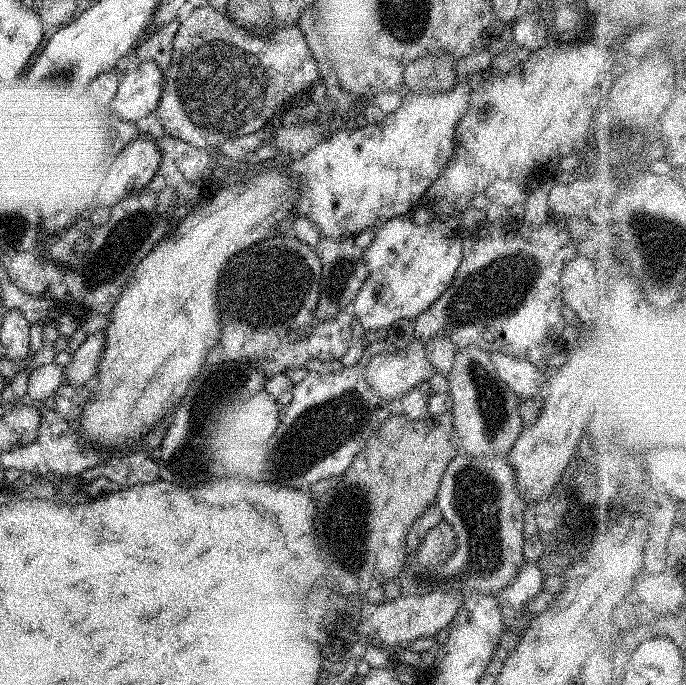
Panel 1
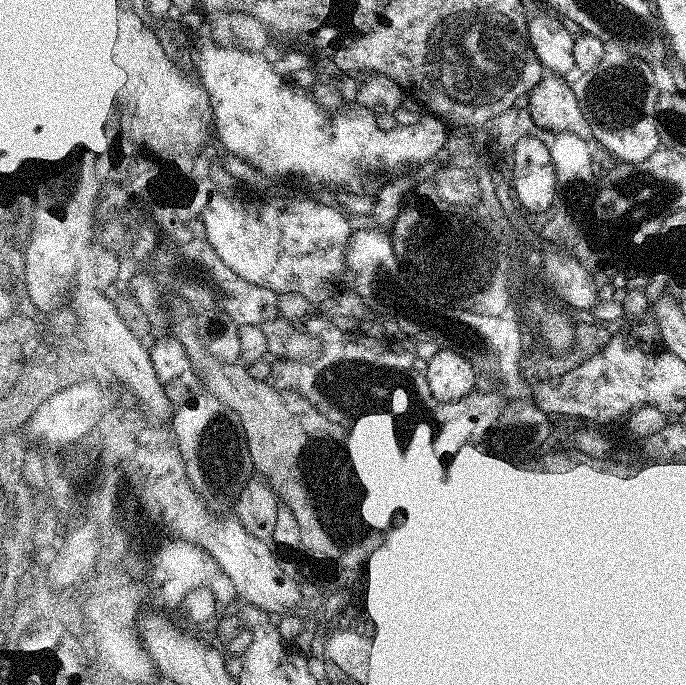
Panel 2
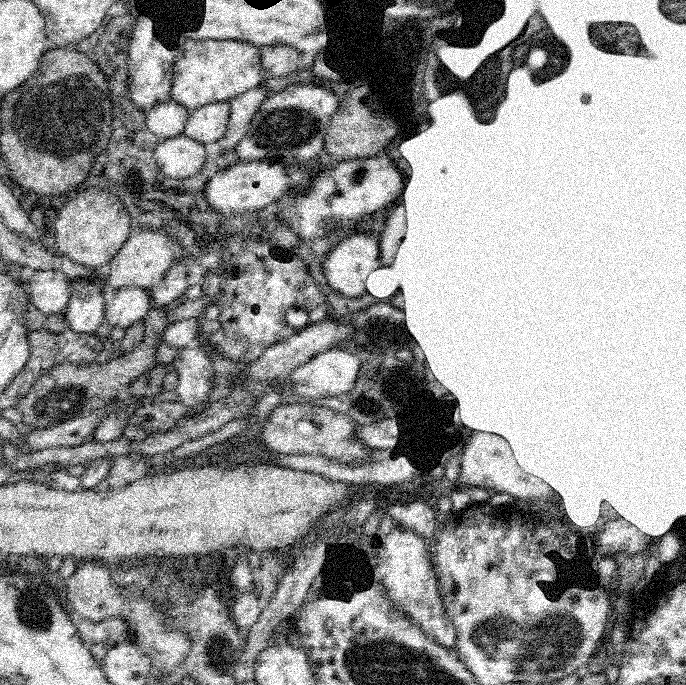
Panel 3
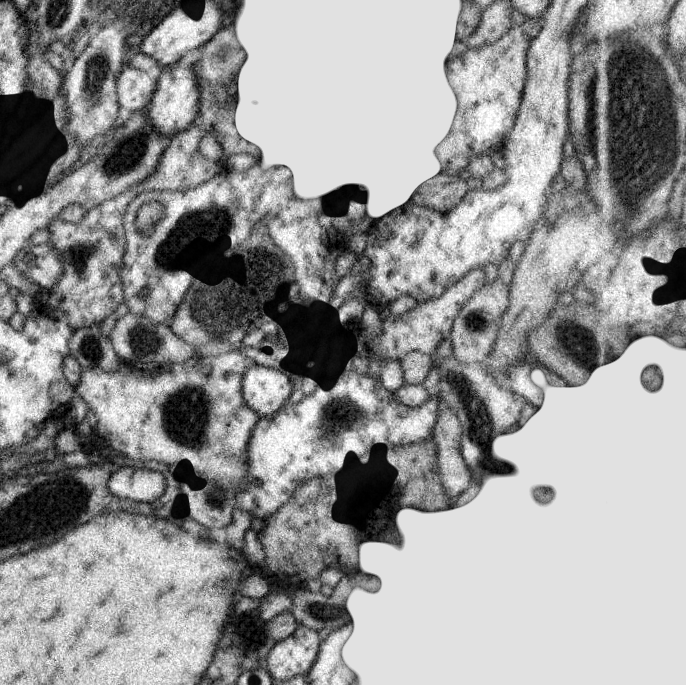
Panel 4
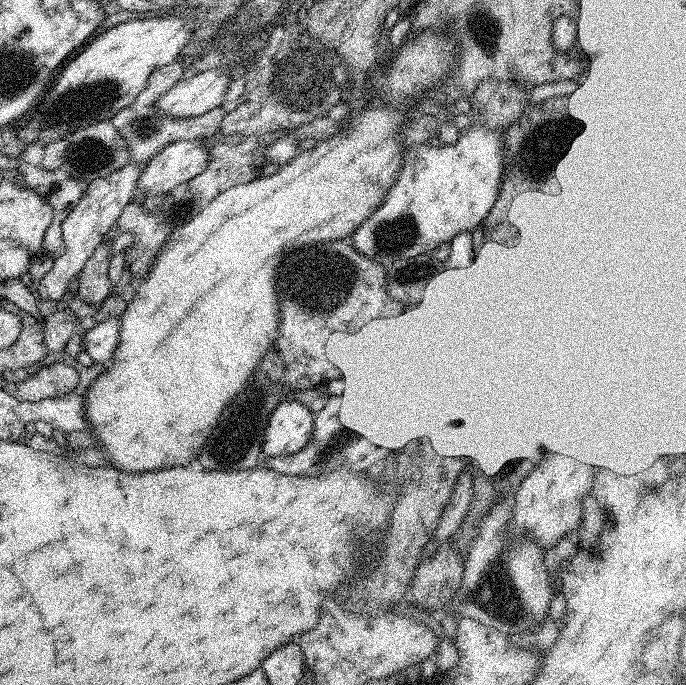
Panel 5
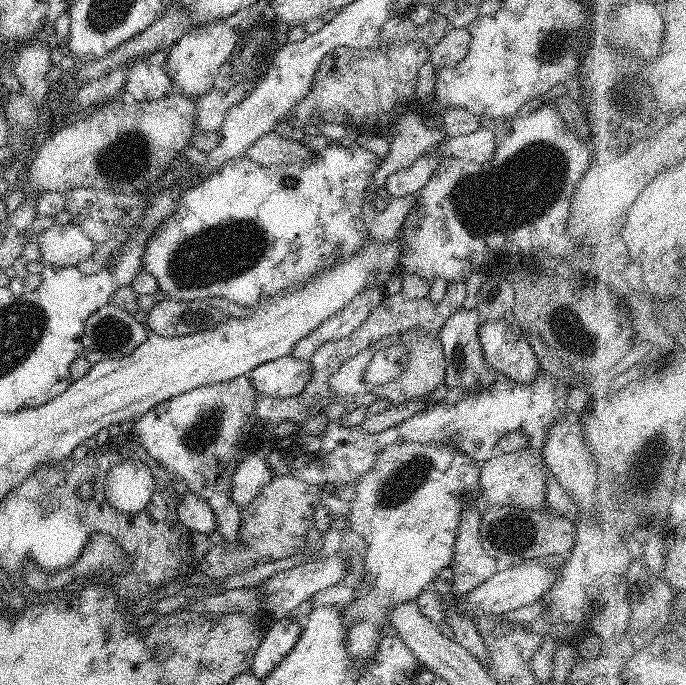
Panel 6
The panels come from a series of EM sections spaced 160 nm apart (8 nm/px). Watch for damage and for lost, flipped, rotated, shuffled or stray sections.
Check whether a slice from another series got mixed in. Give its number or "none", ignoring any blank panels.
3

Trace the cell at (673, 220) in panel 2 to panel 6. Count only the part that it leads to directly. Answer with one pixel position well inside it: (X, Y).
(63, 247)

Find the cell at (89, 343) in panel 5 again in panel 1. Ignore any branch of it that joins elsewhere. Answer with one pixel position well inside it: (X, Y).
(82, 367)

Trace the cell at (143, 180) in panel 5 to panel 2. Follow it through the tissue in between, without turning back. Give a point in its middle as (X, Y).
(553, 106)

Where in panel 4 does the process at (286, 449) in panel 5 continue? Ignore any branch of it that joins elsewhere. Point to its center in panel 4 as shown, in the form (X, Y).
(266, 392)

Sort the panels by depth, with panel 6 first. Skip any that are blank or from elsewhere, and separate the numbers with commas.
6, 4, 2, 1, 5

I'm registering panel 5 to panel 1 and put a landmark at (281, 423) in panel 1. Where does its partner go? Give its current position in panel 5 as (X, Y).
(322, 427)

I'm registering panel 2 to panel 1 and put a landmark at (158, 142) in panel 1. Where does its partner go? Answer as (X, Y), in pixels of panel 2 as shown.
(545, 107)

